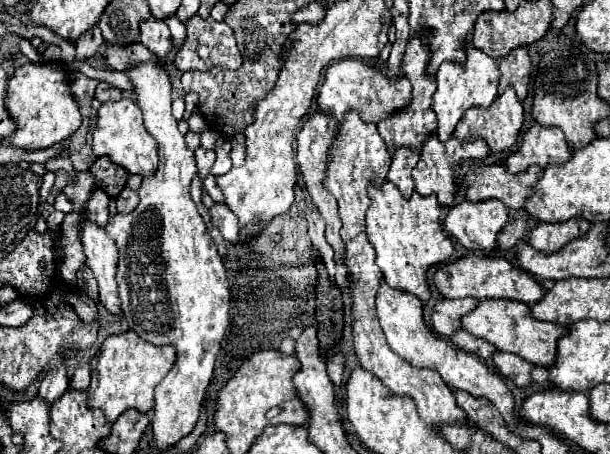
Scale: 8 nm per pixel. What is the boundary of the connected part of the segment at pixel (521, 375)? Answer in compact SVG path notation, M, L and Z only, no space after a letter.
M495 352L493 364L495 364L495 368L501 372L503 378L511 380L511 382L517 384L519 388L531 384L533 364L529 364L527 360L519 358L519 356L515 356L515 354L509 354L509 352Z

